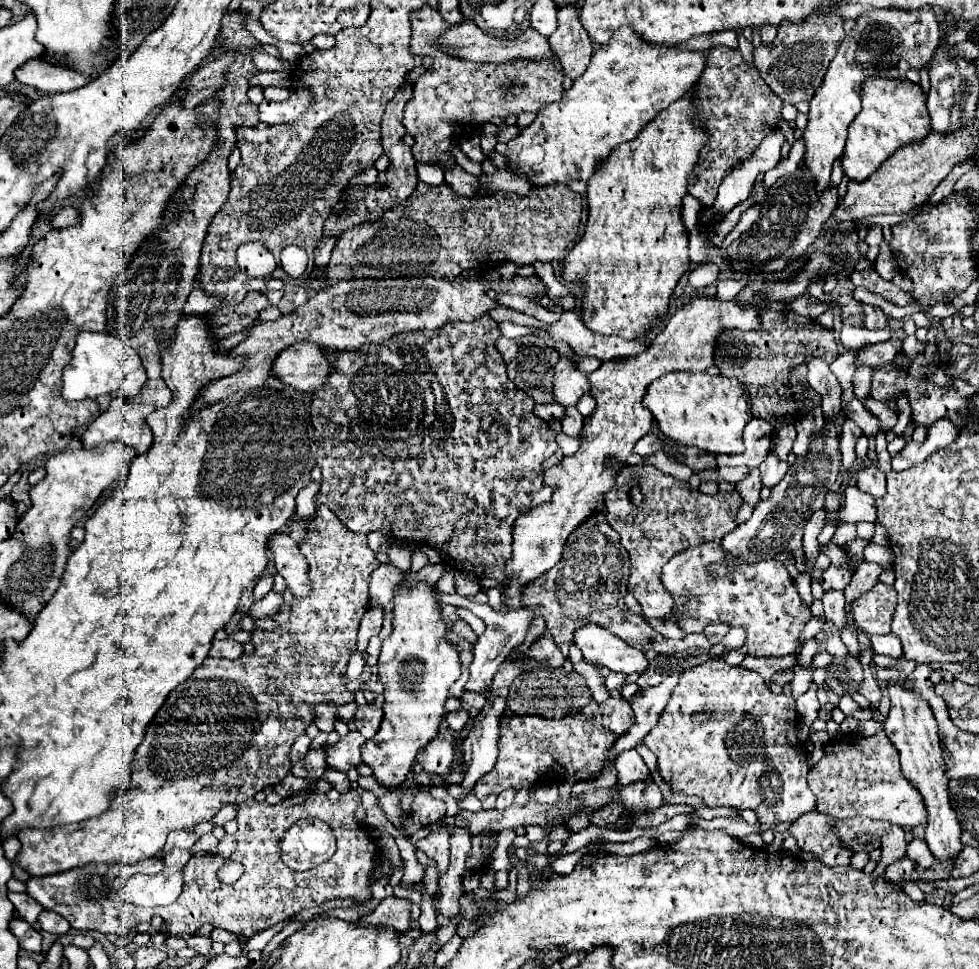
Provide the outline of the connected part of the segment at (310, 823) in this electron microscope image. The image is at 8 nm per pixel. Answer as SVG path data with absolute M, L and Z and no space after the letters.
M308 817L296 821L290 831L286 831L280 849L288 867L294 871L308 871L334 855L336 837L328 823Z

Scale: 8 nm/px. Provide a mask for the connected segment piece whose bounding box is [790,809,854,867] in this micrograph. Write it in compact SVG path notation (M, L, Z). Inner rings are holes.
M808 811L796 819L790 827L790 833L796 837L798 847L812 851L826 865L848 865L854 851L840 843L840 837L834 833L838 819L824 815L820 811Z

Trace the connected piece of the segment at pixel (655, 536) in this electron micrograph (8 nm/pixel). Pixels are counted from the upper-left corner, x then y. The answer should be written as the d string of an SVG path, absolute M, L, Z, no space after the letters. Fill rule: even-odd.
M642 465L626 467L616 475L616 487L608 491L604 505L608 523L620 533L622 545L630 555L628 591L642 605L642 615L646 619L664 619L672 611L674 601L660 583L662 565L686 547L694 547L704 541L720 543L726 533L736 529L736 513L742 505L742 497L736 491L704 495L698 489L692 489L686 481L664 475L652 465ZM636 483L642 485L640 489L644 493L644 501L640 505L632 505L628 497L630 487Z

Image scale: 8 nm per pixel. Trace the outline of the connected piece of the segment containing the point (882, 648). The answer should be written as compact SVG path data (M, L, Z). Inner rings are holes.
M886 633L886 635L872 635L870 637L874 653L884 653L890 655L894 659L902 657L902 647L900 647L900 639L896 639L896 635Z

